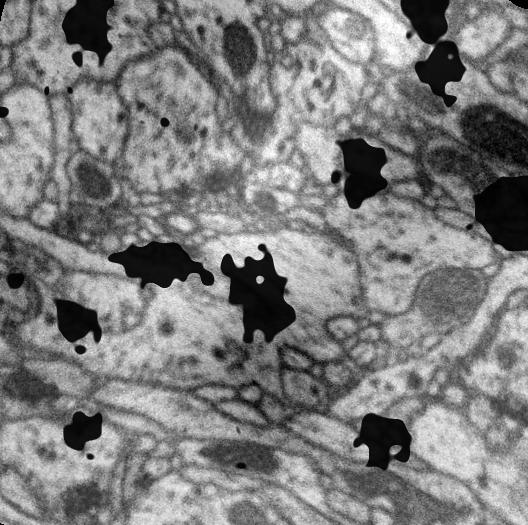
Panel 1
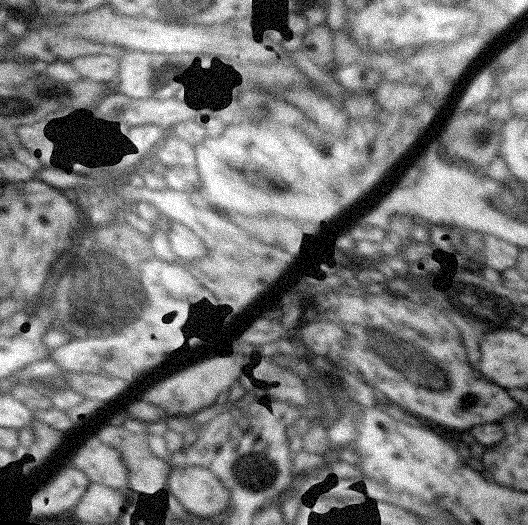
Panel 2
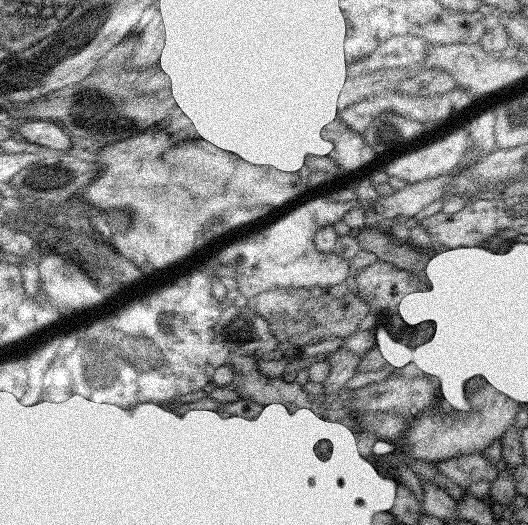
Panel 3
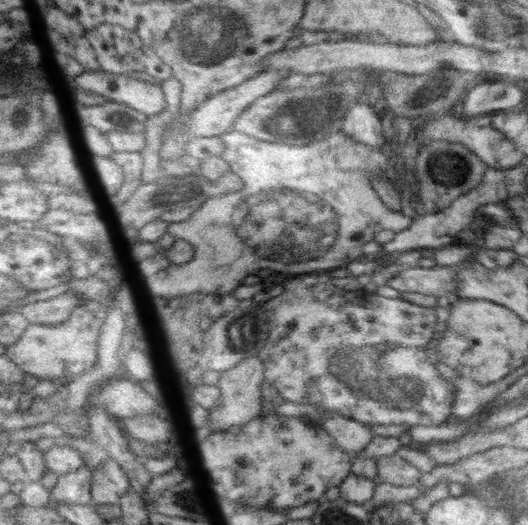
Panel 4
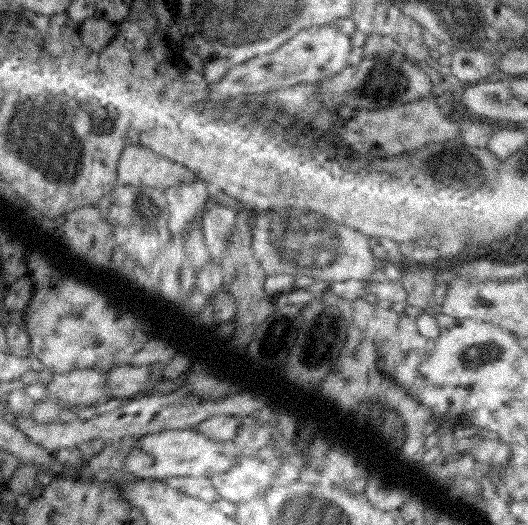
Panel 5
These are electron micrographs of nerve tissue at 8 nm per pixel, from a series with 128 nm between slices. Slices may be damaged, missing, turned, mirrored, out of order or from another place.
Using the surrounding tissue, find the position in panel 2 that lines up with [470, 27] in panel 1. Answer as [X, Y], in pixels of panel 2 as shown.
[105, 522]

